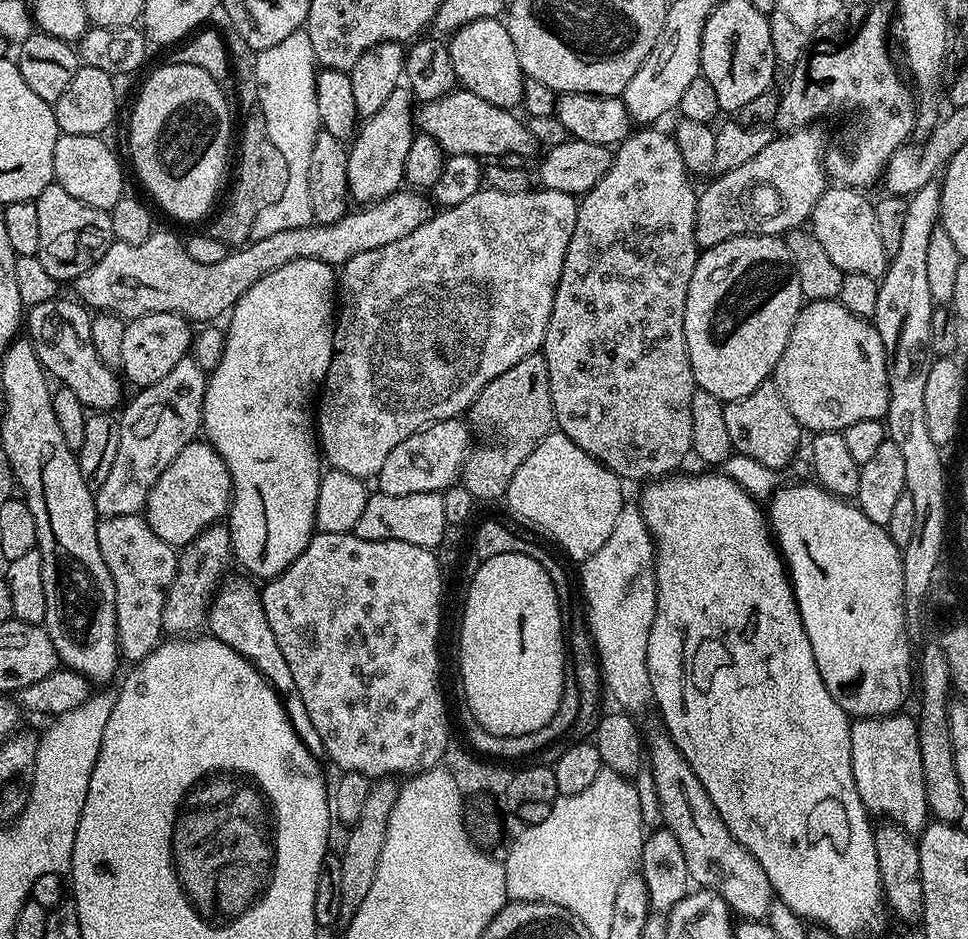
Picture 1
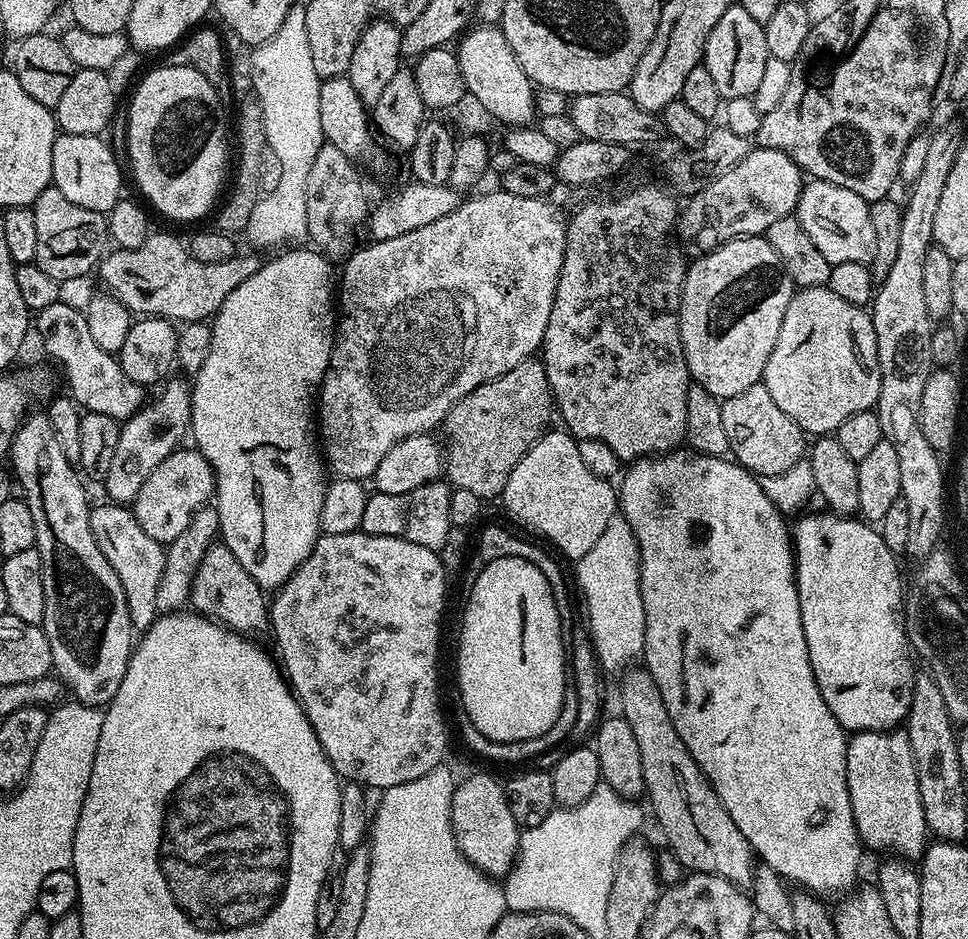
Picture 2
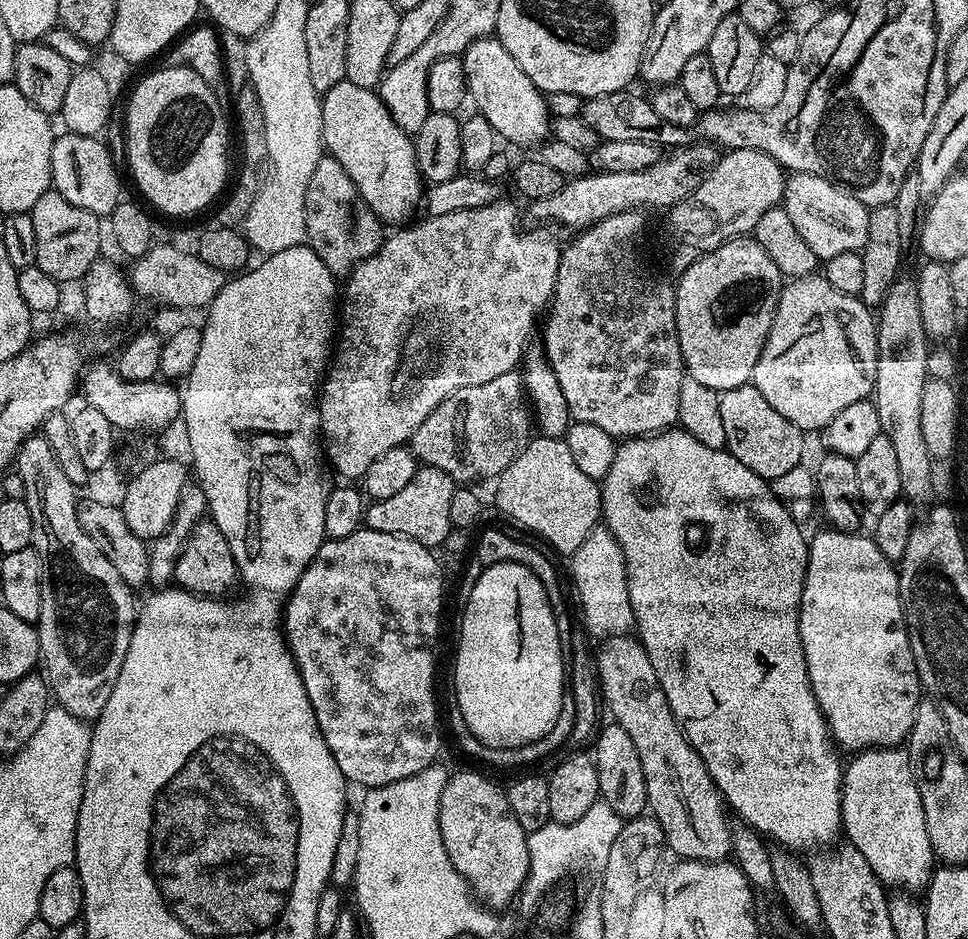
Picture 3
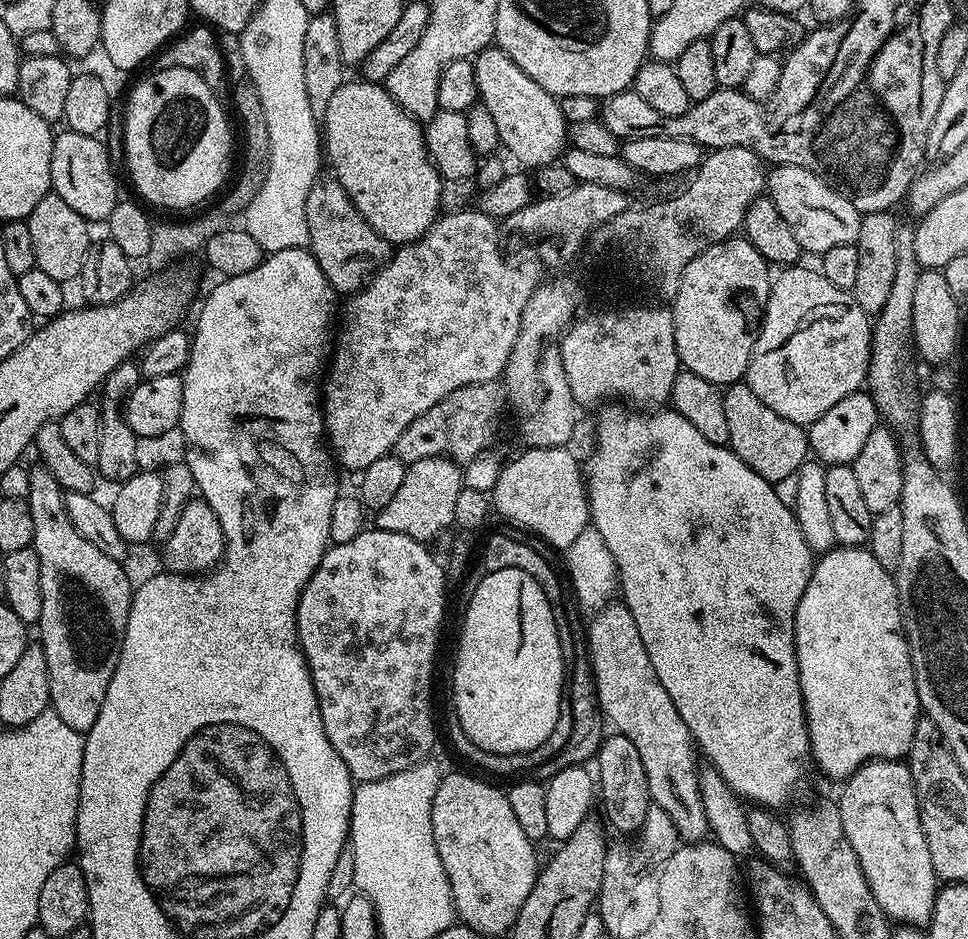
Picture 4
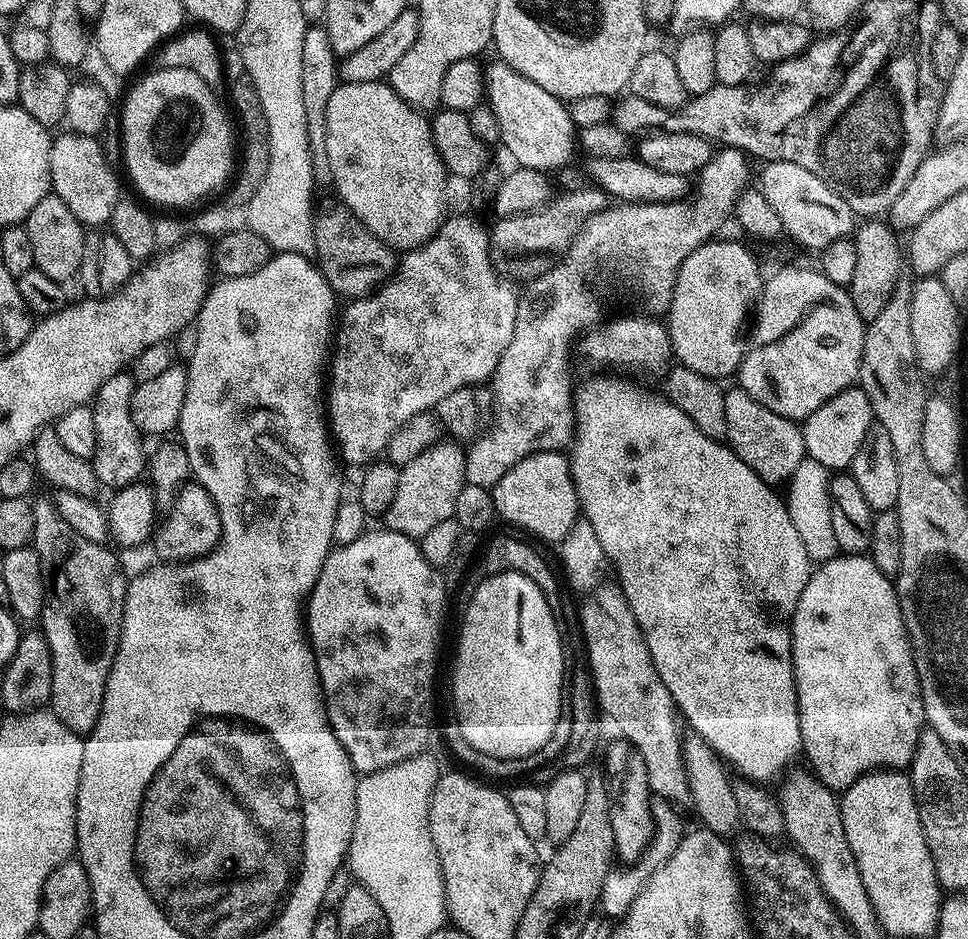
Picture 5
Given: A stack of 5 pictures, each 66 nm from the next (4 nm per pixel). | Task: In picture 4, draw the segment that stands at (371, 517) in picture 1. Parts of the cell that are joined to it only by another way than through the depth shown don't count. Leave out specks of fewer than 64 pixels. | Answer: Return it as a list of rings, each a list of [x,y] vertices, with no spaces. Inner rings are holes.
[[[447,455],[422,458],[405,467],[402,487],[385,508],[375,513],[375,527],[394,534],[406,534],[421,542],[432,542],[439,532],[453,527],[454,506],[464,487],[464,473],[457,461]]]

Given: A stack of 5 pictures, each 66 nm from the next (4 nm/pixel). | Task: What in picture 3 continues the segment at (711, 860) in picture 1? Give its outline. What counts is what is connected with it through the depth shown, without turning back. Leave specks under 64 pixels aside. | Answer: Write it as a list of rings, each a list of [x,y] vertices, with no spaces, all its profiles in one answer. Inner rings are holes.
[[[632,634],[609,636],[601,644],[604,645],[601,646],[600,657],[594,665],[598,673],[598,688],[607,711],[608,708],[612,711],[611,719],[620,724],[626,734],[630,734],[630,739],[634,741],[634,750],[638,750],[638,762],[642,762],[642,778],[646,778],[647,811],[662,826],[667,851],[671,855],[673,852],[680,860],[728,860],[734,832],[731,827],[728,829],[728,820],[724,817],[724,797],[716,789],[716,783],[710,778],[702,758],[684,737],[680,721],[674,718],[666,702],[666,694],[662,694],[658,674],[654,674],[654,666],[650,666],[646,650]]]

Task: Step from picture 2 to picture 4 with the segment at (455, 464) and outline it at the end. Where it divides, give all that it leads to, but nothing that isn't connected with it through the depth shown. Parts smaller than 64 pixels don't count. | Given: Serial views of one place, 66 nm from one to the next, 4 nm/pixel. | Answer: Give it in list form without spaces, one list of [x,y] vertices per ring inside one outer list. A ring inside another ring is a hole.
[[[496,380],[471,384],[454,390],[441,404],[435,404],[426,414],[418,414],[402,434],[398,434],[394,454],[407,466],[422,458],[447,454],[457,462],[473,460],[487,453],[500,432],[500,415],[506,412],[504,389]]]

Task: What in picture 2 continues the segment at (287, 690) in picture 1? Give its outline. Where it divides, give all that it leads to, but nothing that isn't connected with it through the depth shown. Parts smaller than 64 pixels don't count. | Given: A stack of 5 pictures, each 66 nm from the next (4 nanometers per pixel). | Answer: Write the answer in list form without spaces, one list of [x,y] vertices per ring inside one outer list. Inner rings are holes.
[[[213,542],[206,550],[192,579],[190,604],[200,615],[215,620],[237,634],[267,633],[270,628],[270,604],[265,589],[254,578],[250,578],[242,562],[234,558],[232,551],[223,542]]]

